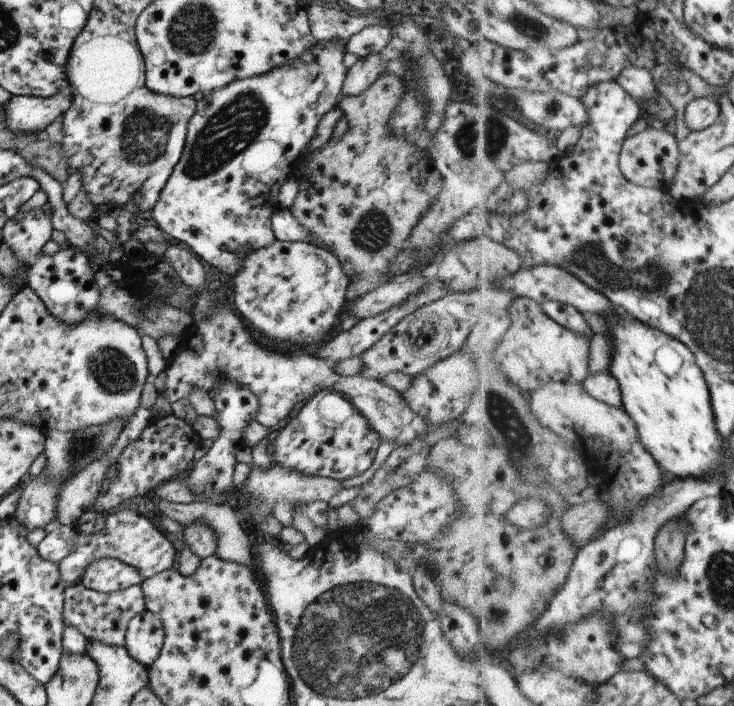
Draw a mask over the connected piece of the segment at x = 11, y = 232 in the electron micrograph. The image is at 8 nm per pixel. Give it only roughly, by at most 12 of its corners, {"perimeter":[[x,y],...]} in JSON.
{"perimeter":[[45,208],[20,210],[4,224],[2,240],[28,268],[51,240]]}

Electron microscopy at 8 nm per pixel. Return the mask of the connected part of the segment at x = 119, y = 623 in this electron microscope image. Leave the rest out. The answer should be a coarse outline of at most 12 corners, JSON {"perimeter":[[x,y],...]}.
{"perimeter":[[81,582],[64,590],[64,627],[125,646],[146,610],[140,584],[104,593]]}

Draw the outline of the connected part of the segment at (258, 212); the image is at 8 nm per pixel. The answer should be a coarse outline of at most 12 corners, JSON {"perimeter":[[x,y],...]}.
{"perimeter":[[342,40],[197,101],[149,217],[229,279],[347,74]]}

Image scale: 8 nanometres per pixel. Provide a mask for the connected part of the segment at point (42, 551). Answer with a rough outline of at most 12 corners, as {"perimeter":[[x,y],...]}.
{"perimeter":[[61,525],[37,546],[40,558],[58,564],[78,544],[77,528]]}

